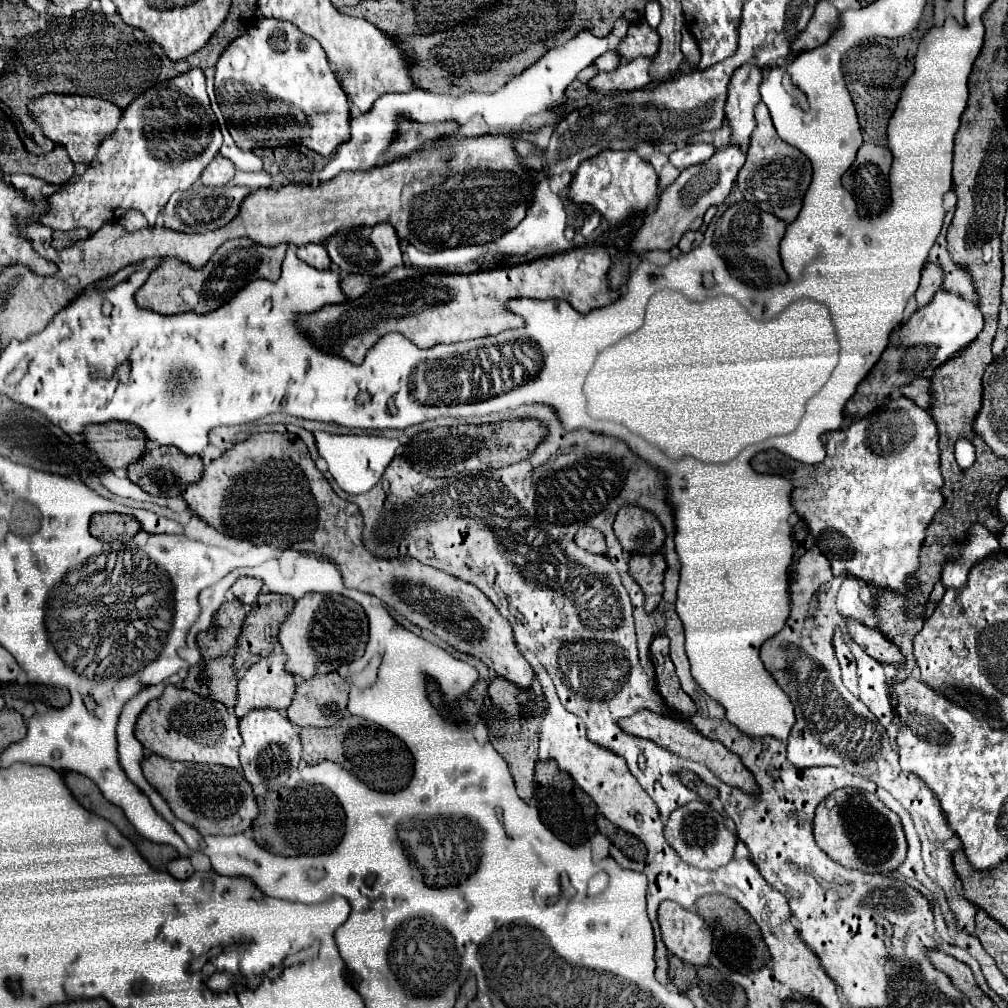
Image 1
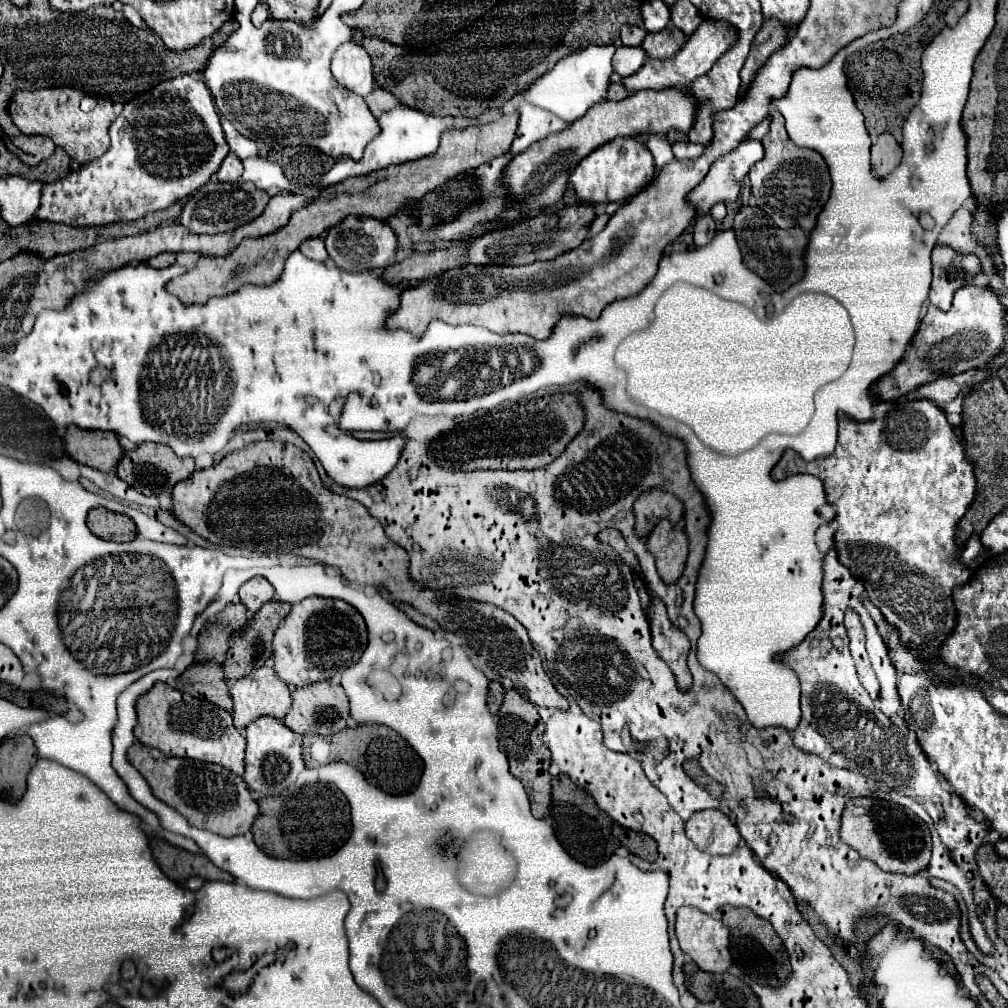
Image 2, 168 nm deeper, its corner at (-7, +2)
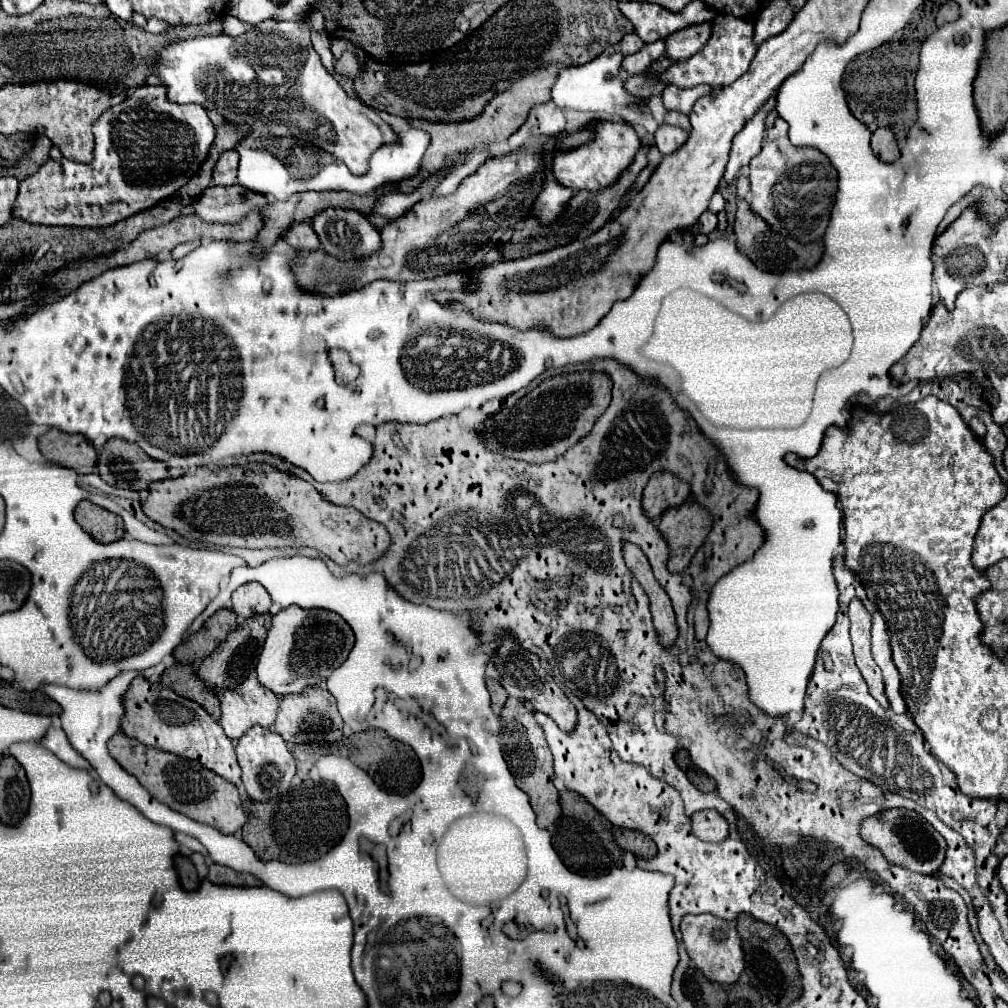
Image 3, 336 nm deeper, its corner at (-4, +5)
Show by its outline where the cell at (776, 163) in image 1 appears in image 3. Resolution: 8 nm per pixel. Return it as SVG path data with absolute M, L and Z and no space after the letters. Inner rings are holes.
M777 118L773 128L767 130L763 150L749 164L751 180L751 208L773 230L791 236L799 242L821 240L837 192L837 172L829 158L817 148L797 148L787 138L787 122Z

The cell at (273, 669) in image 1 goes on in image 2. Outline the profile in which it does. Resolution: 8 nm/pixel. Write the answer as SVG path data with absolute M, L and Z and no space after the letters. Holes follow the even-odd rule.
M272 667L254 669L250 675L238 679L230 687L230 697L234 703L234 725L240 731L262 715L284 719L292 701L288 685L274 677Z

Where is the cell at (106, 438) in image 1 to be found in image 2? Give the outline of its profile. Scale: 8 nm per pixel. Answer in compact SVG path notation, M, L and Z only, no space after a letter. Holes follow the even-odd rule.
M70 425L64 435L64 451L80 465L88 465L98 471L114 471L116 461L122 457L118 437L108 431L84 431Z

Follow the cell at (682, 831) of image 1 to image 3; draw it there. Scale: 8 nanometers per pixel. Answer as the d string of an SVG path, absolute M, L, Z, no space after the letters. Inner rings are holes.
M699 810L691 816L693 834L707 842L721 842L729 836L729 824L717 810Z

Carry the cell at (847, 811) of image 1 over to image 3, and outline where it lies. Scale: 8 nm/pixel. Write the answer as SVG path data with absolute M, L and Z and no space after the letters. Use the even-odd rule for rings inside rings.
M891 808L891 810L883 810L875 816L869 816L861 822L859 826L859 834L861 838L875 846L877 850L881 850L881 854L897 866L903 866L911 872L919 872L919 874L935 874L945 858L945 840L941 838L941 834L927 822L923 820L915 810L907 810L907 808Z

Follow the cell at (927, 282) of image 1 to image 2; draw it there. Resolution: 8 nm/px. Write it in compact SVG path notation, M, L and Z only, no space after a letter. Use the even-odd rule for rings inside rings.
M944 245L934 247L932 265L934 281L930 289L930 303L942 311L950 309L952 297L960 287L972 283L972 279L982 273L982 263L976 255L962 255Z

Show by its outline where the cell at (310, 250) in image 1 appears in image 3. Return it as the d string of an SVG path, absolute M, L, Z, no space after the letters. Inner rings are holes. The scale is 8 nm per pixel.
M307 222L295 224L295 226L285 234L285 242L291 244L295 250L303 252L303 254L319 250L319 238L317 238L313 226L307 224Z

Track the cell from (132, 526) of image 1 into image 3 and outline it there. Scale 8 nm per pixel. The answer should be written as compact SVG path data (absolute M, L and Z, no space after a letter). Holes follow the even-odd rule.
M83 500L75 508L75 520L79 526L91 534L97 542L115 542L125 536L123 520L119 514L113 514L101 506L91 504L89 500Z

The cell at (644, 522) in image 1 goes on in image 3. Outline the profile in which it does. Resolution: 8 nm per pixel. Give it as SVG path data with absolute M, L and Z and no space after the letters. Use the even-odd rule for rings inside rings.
M657 472L649 478L643 490L643 512L655 520L667 506L679 506L689 498L689 486L669 472Z

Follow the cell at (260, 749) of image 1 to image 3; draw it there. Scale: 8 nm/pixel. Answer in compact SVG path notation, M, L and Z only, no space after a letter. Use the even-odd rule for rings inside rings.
M253 726L239 738L237 758L239 758L239 766L243 770L241 780L245 784L249 798L265 802L265 800L271 800L289 790L291 778L295 776L295 758L291 754L291 750L287 748L287 742L283 738L279 738L279 734L271 732L269 728L263 728L263 726Z

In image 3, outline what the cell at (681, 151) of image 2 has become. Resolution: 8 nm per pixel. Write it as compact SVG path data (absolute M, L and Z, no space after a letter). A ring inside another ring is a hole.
M661 124L659 130L655 132L655 144L659 148L661 154L671 154L675 150L679 150L685 142L687 142L689 134L677 126L667 126Z

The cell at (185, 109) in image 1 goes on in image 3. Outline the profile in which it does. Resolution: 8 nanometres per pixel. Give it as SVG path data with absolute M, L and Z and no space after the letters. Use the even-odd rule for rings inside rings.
M163 84L139 86L121 104L111 106L93 124L95 134L95 158L91 164L79 164L71 160L49 160L35 174L27 176L19 184L19 196L13 206L13 216L31 224L47 226L111 226L141 210L147 210L161 200L181 190L201 168L209 156L209 148L215 140L215 124L209 120L201 104L175 104L167 98Z

